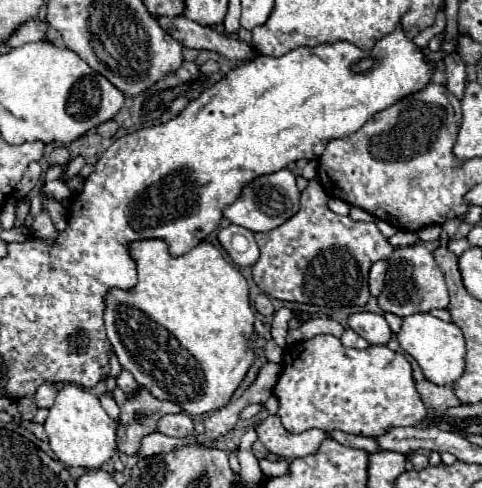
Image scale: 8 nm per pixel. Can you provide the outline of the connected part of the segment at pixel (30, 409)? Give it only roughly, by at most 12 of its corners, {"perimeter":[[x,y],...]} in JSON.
{"perimeter":[[32,398],[18,400],[24,420],[32,420],[38,408]]}

